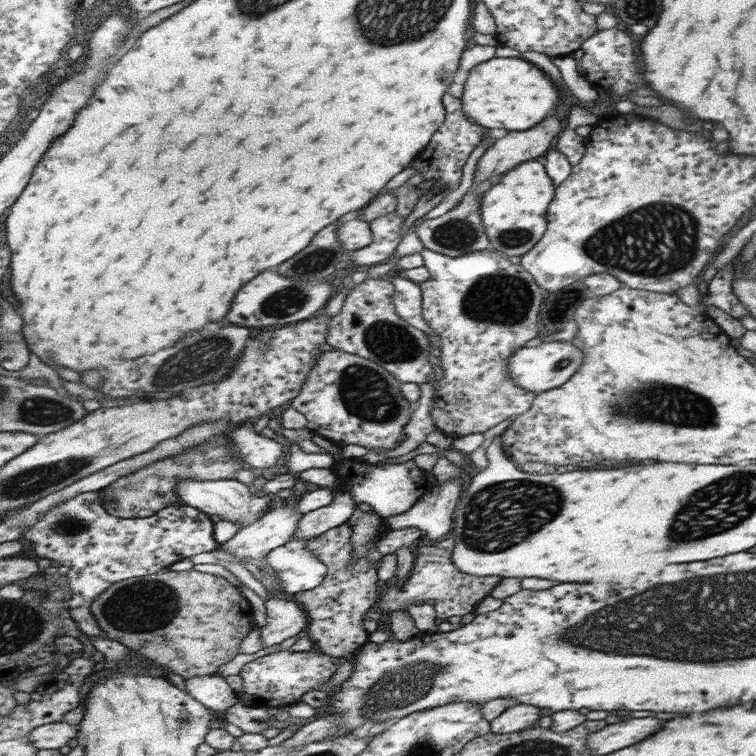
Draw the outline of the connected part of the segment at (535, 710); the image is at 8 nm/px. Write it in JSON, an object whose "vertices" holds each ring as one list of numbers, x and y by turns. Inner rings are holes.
{"vertices":[[517,704,503,712,498,718,493,719,492,732,495,734,513,734,521,730,537,726,543,718,545,710,531,704]]}

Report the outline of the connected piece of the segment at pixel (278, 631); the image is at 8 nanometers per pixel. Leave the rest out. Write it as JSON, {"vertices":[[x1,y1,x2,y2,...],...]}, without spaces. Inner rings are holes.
{"vertices":[[270,598,266,601,267,626,261,627,263,648,281,644,305,631,308,624,305,609,297,601]]}

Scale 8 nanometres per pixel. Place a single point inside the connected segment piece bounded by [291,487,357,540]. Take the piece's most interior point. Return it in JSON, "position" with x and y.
{"position":[315,523]}

